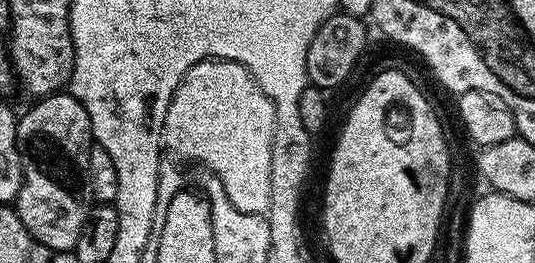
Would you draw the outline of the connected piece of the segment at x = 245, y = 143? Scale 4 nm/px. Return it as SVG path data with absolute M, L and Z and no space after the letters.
M199 60L184 72L178 89L172 92L163 122L162 142L182 162L205 166L216 175L235 209L254 215L270 210L272 197L272 141L275 139L274 100L256 85L240 63L231 60Z

